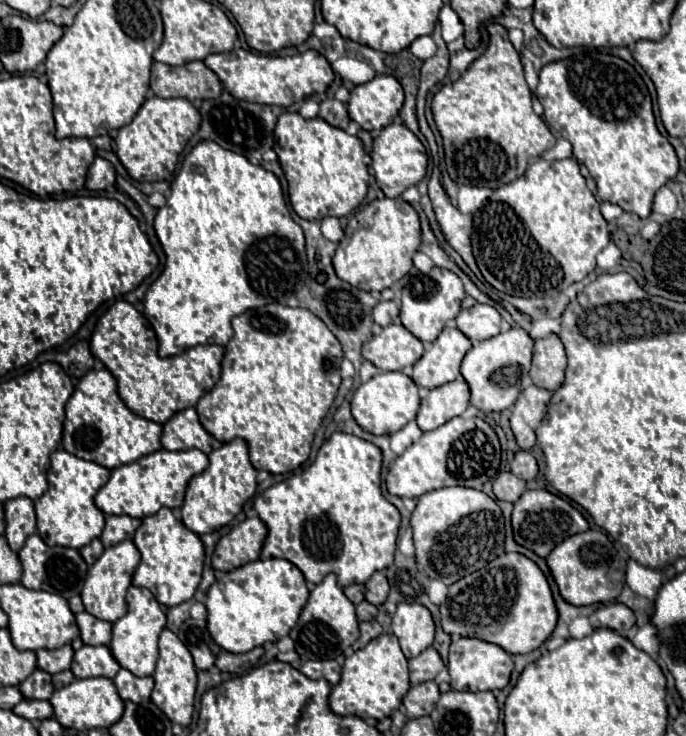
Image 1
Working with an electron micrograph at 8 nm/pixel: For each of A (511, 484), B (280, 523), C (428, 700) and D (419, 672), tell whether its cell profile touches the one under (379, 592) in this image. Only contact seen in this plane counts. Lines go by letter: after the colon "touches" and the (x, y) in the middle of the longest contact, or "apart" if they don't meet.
A: apart
B: touches (373, 573)
C: apart
D: apart

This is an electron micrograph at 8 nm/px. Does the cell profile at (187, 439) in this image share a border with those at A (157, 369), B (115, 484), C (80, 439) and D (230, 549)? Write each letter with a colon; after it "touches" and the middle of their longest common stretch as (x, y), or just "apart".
A: touches (177, 412)
B: touches (185, 449)
C: touches (160, 437)
D: apart

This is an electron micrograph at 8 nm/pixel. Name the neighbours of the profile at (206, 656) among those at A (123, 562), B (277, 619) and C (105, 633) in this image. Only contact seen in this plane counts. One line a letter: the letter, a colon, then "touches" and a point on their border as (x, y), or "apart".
A: apart
B: touches (211, 635)
C: apart

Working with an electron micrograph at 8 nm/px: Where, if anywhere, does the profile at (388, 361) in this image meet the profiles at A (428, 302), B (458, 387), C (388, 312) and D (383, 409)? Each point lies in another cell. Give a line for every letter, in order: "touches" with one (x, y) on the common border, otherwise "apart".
A: touches (412, 333)
B: apart
C: touches (391, 323)
D: touches (393, 370)

